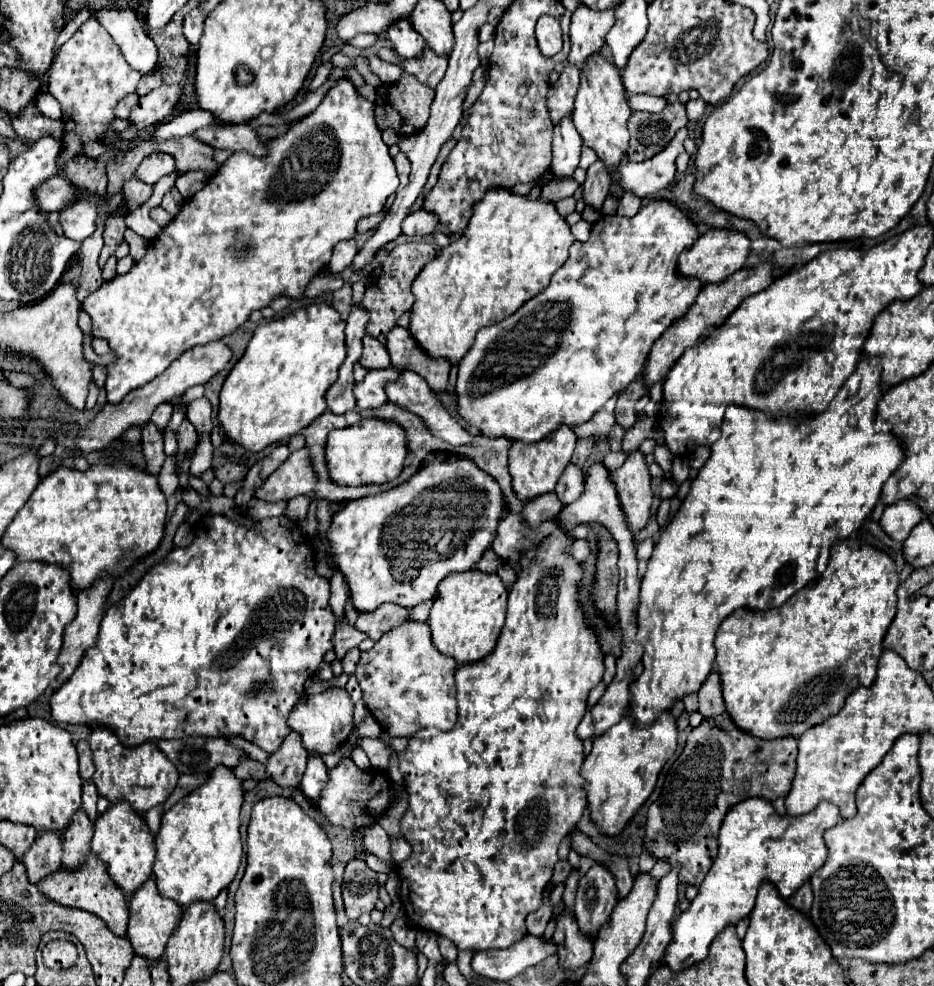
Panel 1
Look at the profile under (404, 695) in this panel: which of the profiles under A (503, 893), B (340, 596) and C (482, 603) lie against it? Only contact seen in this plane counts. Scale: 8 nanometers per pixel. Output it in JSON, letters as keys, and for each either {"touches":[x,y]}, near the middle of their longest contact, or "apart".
{"A":{"touches":[456,702]},"B":"apart","C":{"touches":[435,646]}}

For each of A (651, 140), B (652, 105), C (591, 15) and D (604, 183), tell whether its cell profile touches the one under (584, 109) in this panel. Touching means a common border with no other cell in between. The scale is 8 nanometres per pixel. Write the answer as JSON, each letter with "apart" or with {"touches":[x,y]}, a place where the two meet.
{"A":{"touches":[629,134]},"B":{"touches":[628,105]},"C":{"touches":[588,59]},"D":{"touches":[603,163]}}

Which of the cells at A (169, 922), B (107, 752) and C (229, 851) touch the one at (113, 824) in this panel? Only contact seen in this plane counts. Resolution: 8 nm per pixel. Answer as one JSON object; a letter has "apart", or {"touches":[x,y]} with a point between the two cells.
{"A":{"touches":[138,889]},"B":{"touches":[130,806]},"C":{"touches":[154,855]}}

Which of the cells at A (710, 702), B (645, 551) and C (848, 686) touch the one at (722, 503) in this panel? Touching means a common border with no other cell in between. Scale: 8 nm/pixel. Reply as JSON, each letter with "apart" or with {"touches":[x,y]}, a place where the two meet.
{"A":{"touches":[705,681]},"B":{"touches":[652,549]},"C":{"touches":[774,607]}}

